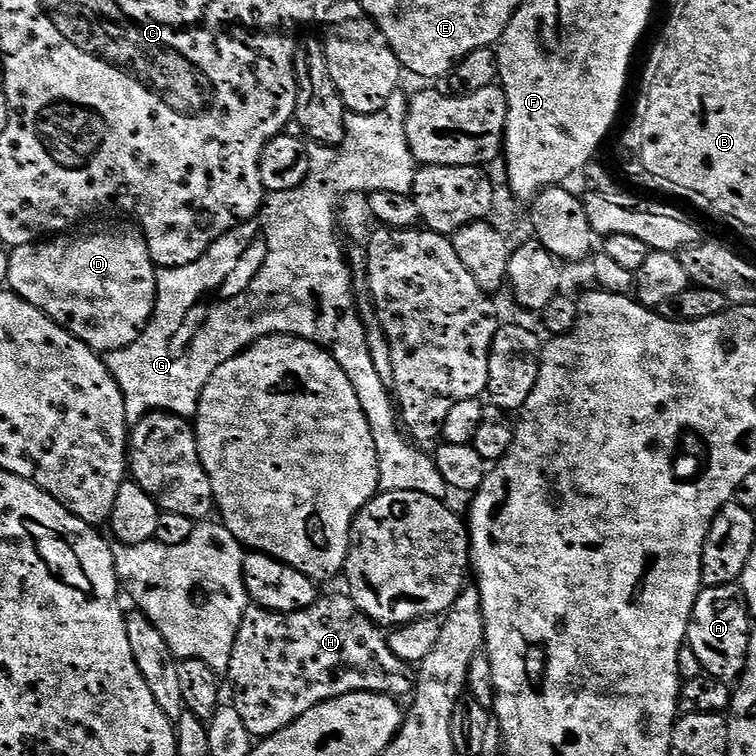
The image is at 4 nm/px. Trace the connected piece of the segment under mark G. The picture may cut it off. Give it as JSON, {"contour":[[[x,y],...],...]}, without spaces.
{"contour":[[[399,88],[394,94],[390,94],[388,99],[388,106],[380,112],[375,112],[373,115],[358,115],[354,112],[347,111],[344,118],[345,124],[345,138],[341,146],[326,146],[319,144],[316,141],[309,141],[302,150],[302,154],[306,164],[310,164],[311,176],[308,182],[299,186],[293,187],[291,190],[282,190],[269,197],[267,203],[261,207],[261,212],[253,220],[233,228],[225,236],[220,236],[215,243],[211,244],[206,254],[196,260],[194,263],[188,264],[186,267],[171,268],[161,271],[157,275],[157,291],[155,310],[149,319],[147,327],[144,328],[143,334],[132,343],[129,347],[119,348],[117,351],[112,351],[105,355],[105,364],[111,372],[111,376],[115,378],[120,392],[124,396],[125,409],[135,414],[146,414],[150,411],[166,411],[172,415],[183,416],[185,418],[195,417],[197,406],[200,404],[200,396],[202,390],[205,388],[206,382],[209,381],[214,370],[219,365],[225,363],[230,357],[234,357],[240,351],[244,351],[253,341],[260,340],[264,336],[281,335],[281,336],[297,336],[300,340],[310,340],[313,344],[319,344],[321,348],[329,349],[335,359],[342,366],[342,370],[350,378],[350,382],[354,386],[354,390],[358,394],[360,404],[364,408],[364,416],[368,419],[368,430],[370,433],[371,443],[376,443],[376,452],[380,455],[378,467],[380,469],[380,488],[397,492],[398,490],[410,490],[418,494],[426,494],[435,500],[444,500],[449,495],[450,489],[447,482],[444,481],[444,476],[438,470],[435,459],[431,455],[428,456],[420,448],[415,448],[414,445],[408,444],[408,440],[403,436],[401,425],[398,423],[398,412],[394,407],[394,397],[390,391],[389,385],[380,377],[380,372],[376,369],[376,364],[372,361],[371,354],[366,350],[366,334],[364,328],[355,312],[354,300],[352,298],[352,274],[344,260],[342,248],[336,236],[336,228],[334,226],[334,218],[336,222],[336,212],[334,216],[334,202],[341,197],[343,192],[351,189],[350,182],[366,182],[370,188],[379,187],[381,184],[396,184],[392,182],[404,182],[410,184],[415,176],[416,163],[412,152],[409,150],[408,139],[404,128],[405,118],[408,117],[408,101],[410,99],[409,93],[405,89]]]}

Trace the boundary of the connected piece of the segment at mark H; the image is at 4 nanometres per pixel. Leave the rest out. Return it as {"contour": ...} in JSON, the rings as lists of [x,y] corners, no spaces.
{"contour":[[[341,594],[341,596],[321,595],[309,608],[300,608],[296,612],[272,612],[269,609],[250,606],[244,611],[244,617],[240,623],[240,628],[236,632],[236,641],[232,647],[232,658],[228,663],[226,675],[232,679],[232,700],[236,703],[236,716],[244,723],[244,728],[255,738],[273,736],[277,730],[285,724],[296,719],[299,713],[316,704],[321,704],[324,700],[331,700],[333,696],[345,696],[351,692],[383,692],[385,694],[401,694],[413,687],[413,677],[408,677],[409,665],[396,656],[388,645],[385,633],[379,632],[377,625],[367,614],[357,606],[351,596]]]}

